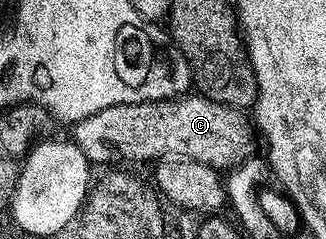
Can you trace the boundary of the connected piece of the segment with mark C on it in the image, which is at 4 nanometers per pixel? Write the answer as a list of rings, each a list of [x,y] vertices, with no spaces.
[[[190,93],[180,99],[160,99],[155,103],[111,105],[111,109],[103,109],[72,124],[71,131],[72,142],[83,149],[93,165],[109,163],[113,155],[118,155],[121,159],[152,161],[176,157],[216,169],[232,169],[254,158],[255,127],[250,116],[244,110],[216,103],[200,93]]]

